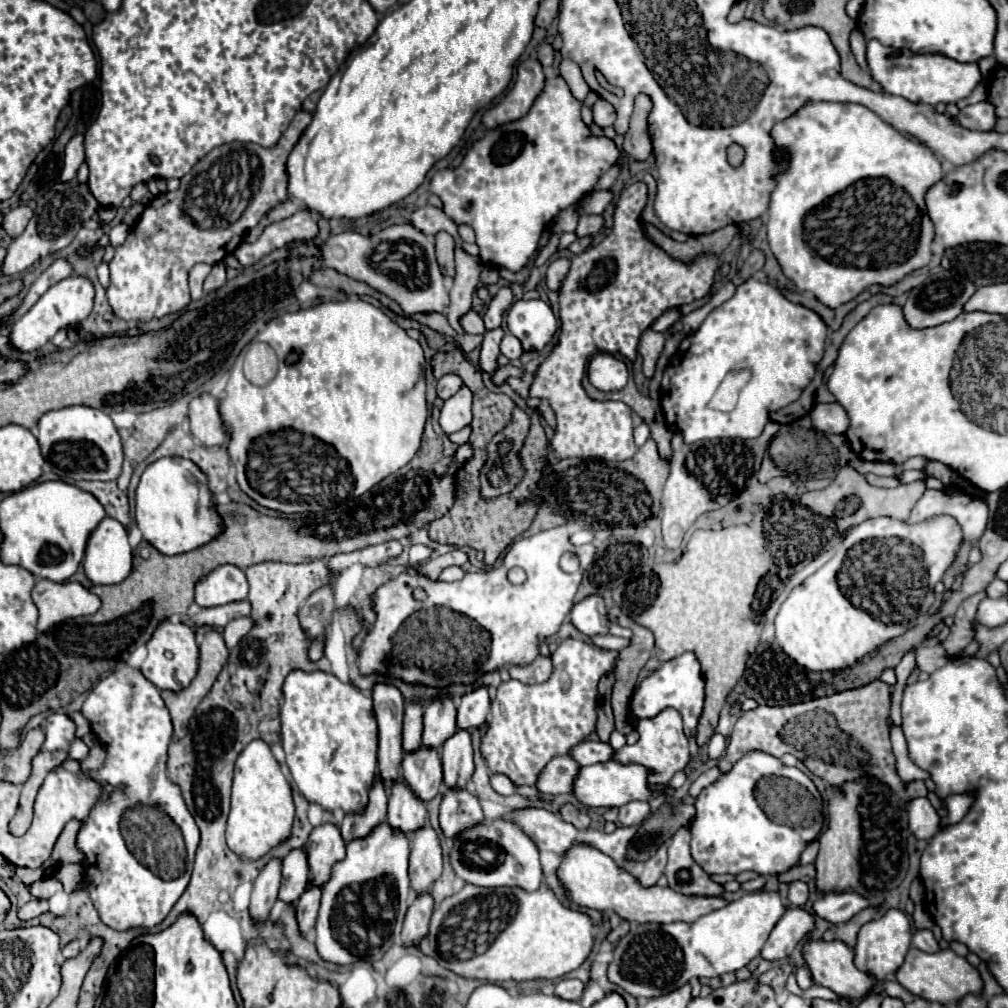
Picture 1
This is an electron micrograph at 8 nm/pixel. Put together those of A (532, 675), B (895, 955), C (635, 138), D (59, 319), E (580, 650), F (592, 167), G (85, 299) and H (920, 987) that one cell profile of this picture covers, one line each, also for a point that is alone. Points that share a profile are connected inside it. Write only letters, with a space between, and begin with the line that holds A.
A
B
C
D G
E
F
H

